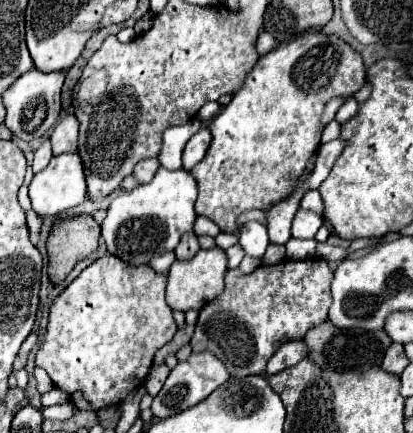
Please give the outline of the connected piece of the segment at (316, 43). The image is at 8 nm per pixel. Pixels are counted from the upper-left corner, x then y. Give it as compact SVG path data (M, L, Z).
M321 31L303 33L285 45L273 47L267 55L261 55L255 67L247 73L241 89L233 93L229 105L225 105L209 125L213 135L211 147L205 159L191 171L199 185L199 197L195 203L197 215L205 215L215 221L223 233L235 233L239 213L249 209L267 209L291 191L299 189L305 165L319 147L317 127L325 103L333 97L353 97L363 83L365 67L361 55L337 35L325 35Z

